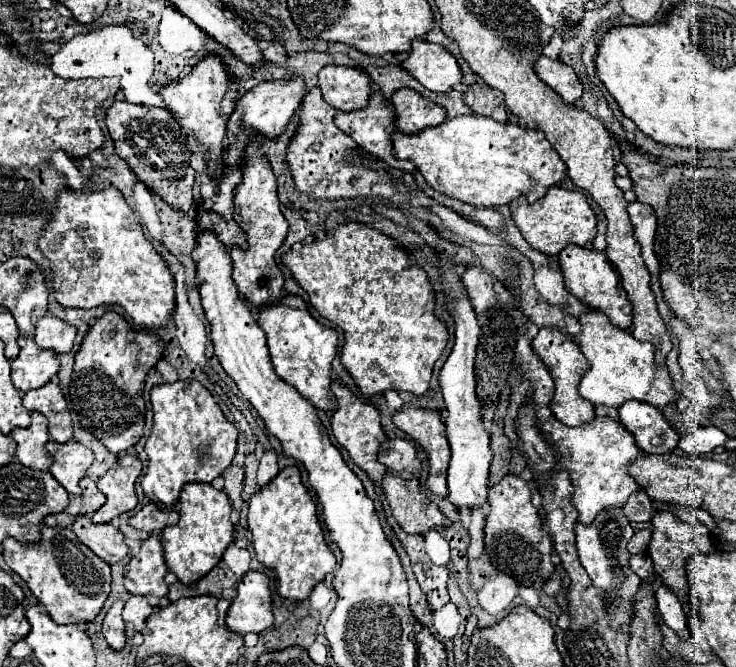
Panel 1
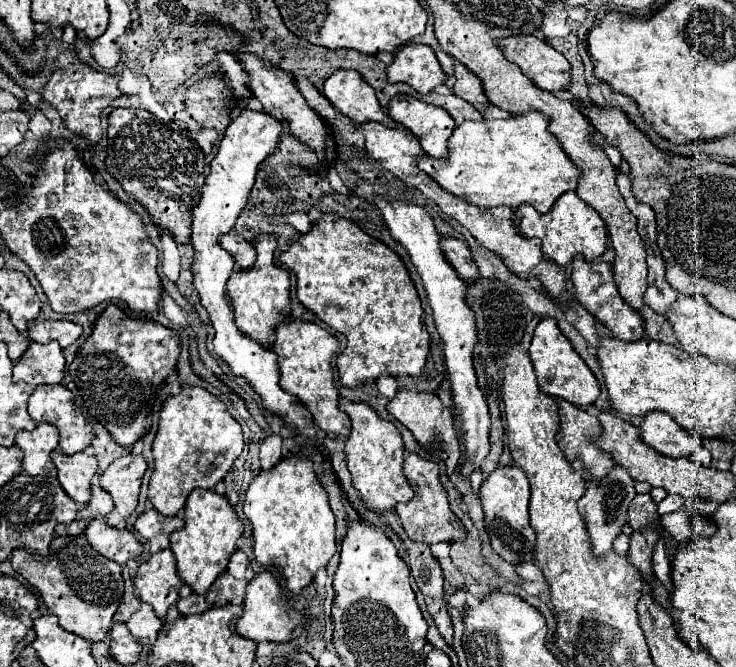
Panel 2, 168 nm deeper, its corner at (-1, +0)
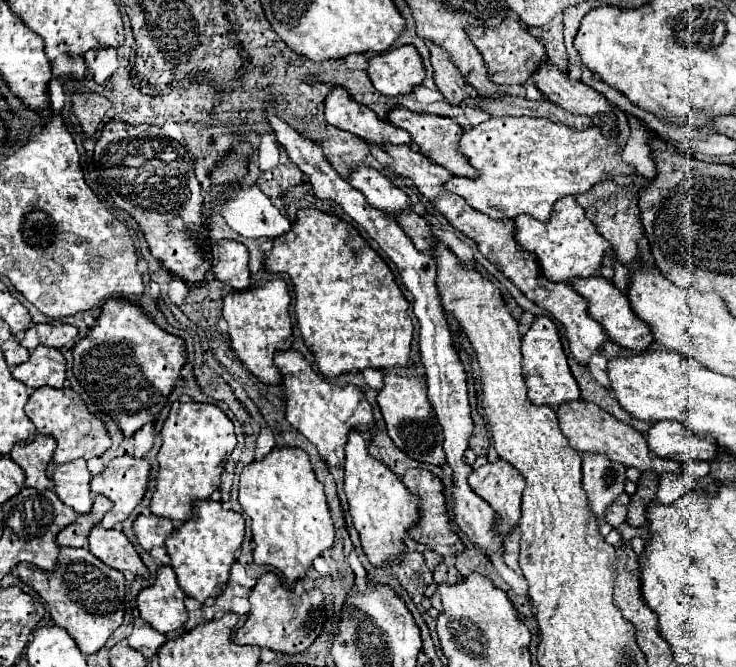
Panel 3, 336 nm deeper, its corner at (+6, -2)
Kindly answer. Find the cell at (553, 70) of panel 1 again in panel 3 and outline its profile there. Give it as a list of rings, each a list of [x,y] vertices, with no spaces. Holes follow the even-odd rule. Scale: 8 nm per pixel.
[[[510,16],[504,18],[504,22],[500,22],[494,28],[466,26],[466,32],[468,32],[470,40],[474,42],[476,50],[482,54],[490,80],[494,84],[502,84],[502,86],[524,84],[534,74],[534,70],[538,70],[538,66],[548,58],[544,44],[528,32],[526,24],[522,24],[520,20],[510,18]]]

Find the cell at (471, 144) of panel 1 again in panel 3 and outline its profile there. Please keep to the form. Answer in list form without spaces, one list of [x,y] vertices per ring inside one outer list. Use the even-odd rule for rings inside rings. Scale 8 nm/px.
[[[490,118],[462,134],[460,152],[480,176],[474,180],[454,176],[446,182],[446,190],[462,196],[474,210],[490,218],[530,214],[540,222],[548,222],[560,198],[584,194],[592,186],[616,176],[636,174],[636,170],[624,162],[618,140],[604,138],[600,126],[576,130],[548,118]]]

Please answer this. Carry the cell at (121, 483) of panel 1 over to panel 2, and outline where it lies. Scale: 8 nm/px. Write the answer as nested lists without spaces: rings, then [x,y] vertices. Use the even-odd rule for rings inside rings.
[[[127,454],[123,458],[117,458],[107,466],[107,470],[99,478],[99,486],[107,490],[115,502],[113,512],[105,516],[105,522],[109,526],[119,526],[123,520],[131,516],[131,512],[137,506],[137,496],[139,496],[139,486],[141,478],[147,470],[147,462],[143,456],[133,456]]]

